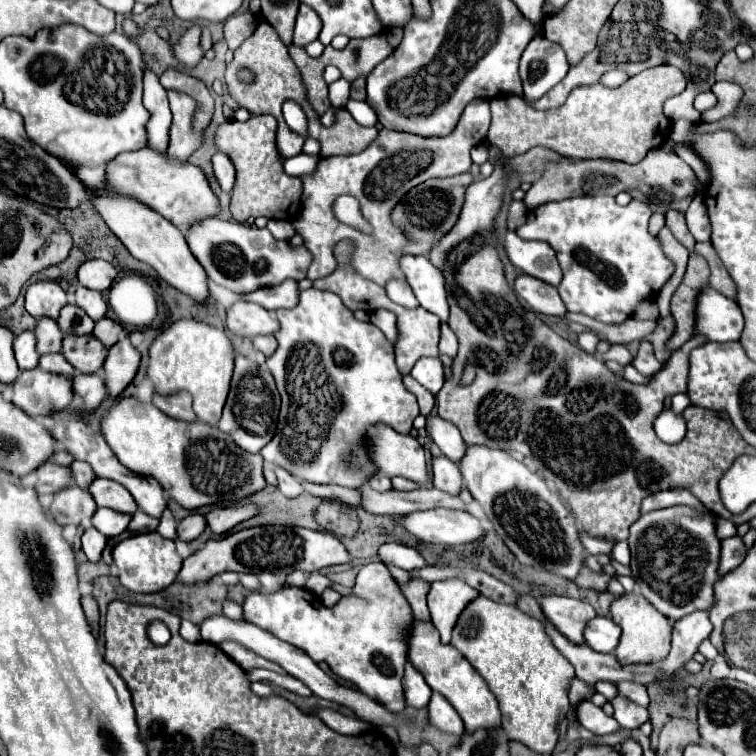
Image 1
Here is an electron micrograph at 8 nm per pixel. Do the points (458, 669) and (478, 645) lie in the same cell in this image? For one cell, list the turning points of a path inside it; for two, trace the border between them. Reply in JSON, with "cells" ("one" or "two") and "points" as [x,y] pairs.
{"cells":"two","points":[[449,644],[456,648],[464,659],[467,659],[467,662],[482,676],[482,679],[488,684],[490,691],[496,696],[501,711],[501,728]]}

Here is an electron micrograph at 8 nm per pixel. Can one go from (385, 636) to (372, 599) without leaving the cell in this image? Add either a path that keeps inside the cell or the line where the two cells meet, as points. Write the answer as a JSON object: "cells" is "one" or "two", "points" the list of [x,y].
{"cells":"one","points":[[384,616]]}

